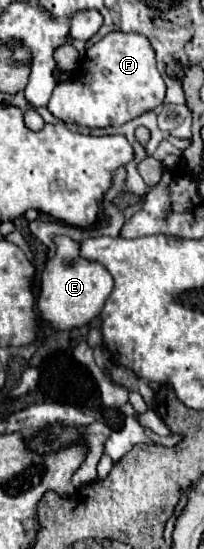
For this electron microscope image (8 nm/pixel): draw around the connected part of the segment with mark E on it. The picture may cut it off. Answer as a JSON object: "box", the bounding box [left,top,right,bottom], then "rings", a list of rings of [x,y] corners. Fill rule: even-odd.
{"box":[38,237,114,329],"rings":[[[70,237],[56,239],[56,255],[46,263],[42,271],[42,291],[38,299],[38,311],[46,323],[54,329],[72,329],[90,323],[100,315],[114,279],[108,269],[96,261],[88,261],[80,255],[80,245]]]}

